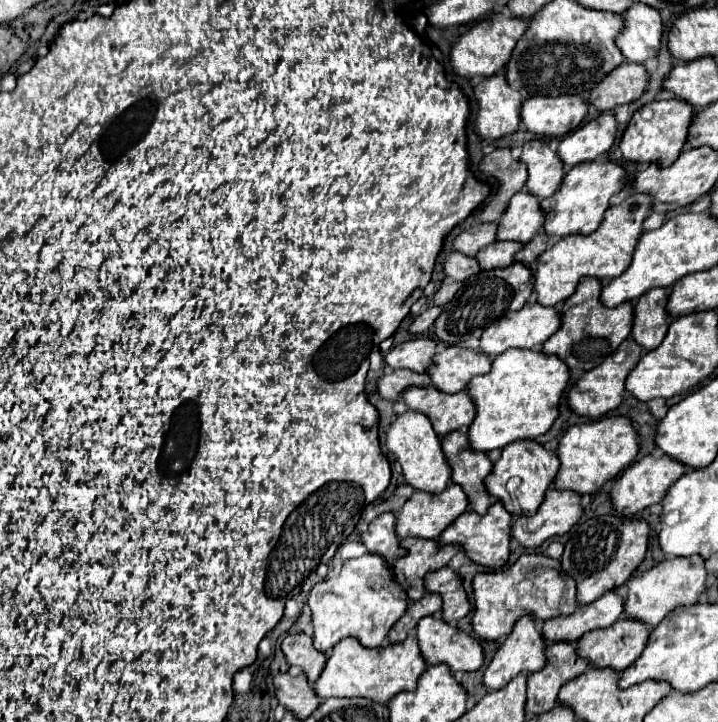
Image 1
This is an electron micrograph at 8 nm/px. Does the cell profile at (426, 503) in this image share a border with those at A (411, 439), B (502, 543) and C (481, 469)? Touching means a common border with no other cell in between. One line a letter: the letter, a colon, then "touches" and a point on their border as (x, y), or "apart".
A: touches (433, 492)
B: touches (452, 522)
C: touches (464, 491)

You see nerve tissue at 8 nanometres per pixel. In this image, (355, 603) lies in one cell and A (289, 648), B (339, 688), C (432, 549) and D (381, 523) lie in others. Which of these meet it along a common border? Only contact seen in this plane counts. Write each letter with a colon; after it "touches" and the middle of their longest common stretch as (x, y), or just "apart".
A: touches (317, 647)
B: touches (359, 640)
C: touches (400, 583)
D: touches (379, 554)

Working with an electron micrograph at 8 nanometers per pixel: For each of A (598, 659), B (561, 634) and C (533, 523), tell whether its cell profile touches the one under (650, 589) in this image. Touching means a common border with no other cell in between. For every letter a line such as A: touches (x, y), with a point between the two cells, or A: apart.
A: touches (638, 619)
B: touches (624, 606)
C: apart

